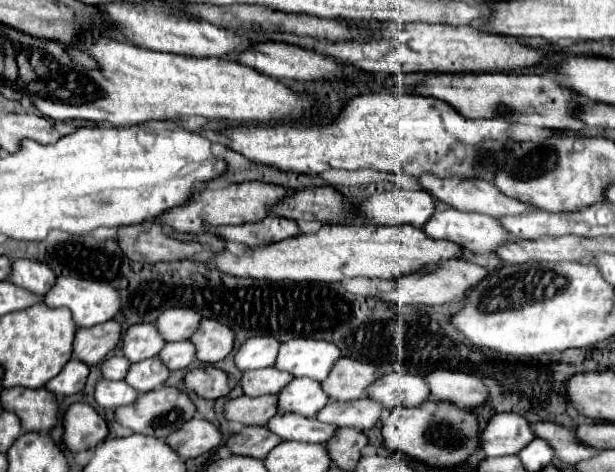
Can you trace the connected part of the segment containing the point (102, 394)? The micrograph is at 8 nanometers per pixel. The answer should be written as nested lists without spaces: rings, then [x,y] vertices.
[[[102,379],[98,385],[96,385],[96,403],[104,409],[114,409],[114,407],[122,407],[122,405],[130,405],[134,403],[140,393],[130,387],[126,381],[106,381]]]

